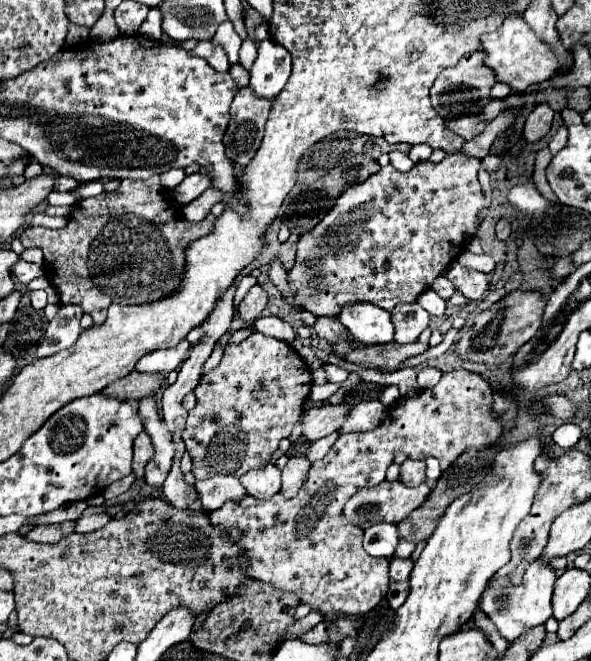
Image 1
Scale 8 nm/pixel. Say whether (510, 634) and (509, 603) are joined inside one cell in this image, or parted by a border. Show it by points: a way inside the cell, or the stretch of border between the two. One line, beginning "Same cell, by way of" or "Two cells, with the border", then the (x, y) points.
Same cell, by way of (508, 619)

